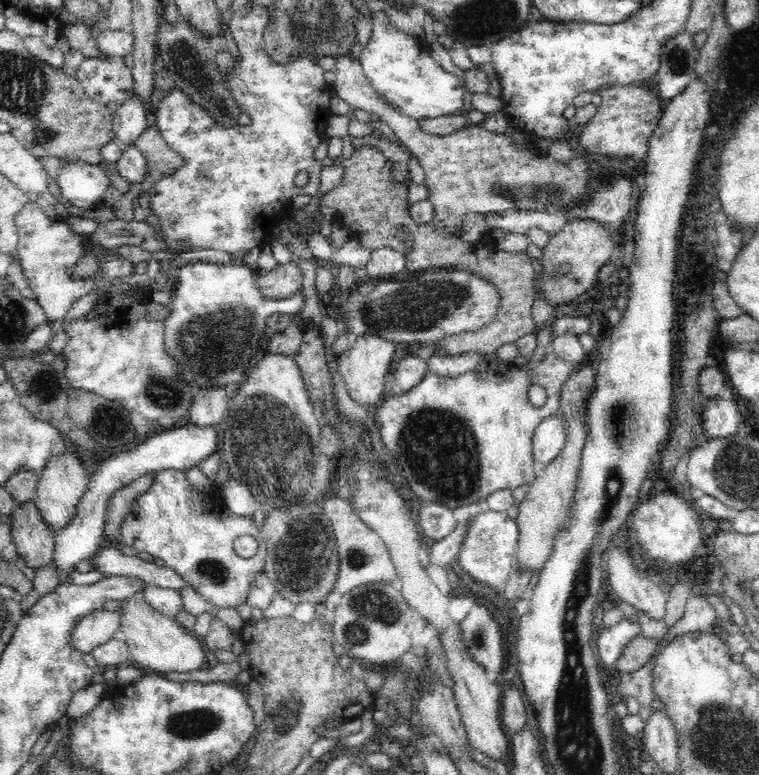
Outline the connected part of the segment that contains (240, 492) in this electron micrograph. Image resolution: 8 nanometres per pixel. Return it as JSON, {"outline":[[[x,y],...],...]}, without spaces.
{"outline":[[[229,477],[222,484],[222,498],[228,511],[242,517],[252,517],[261,505],[255,500],[250,491],[250,486],[242,480]]]}

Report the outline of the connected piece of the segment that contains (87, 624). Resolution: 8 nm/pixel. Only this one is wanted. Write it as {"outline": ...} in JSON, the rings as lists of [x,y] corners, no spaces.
{"outline":[[[102,608],[83,617],[70,636],[71,646],[82,654],[91,653],[94,648],[120,633],[121,622],[117,612]]]}

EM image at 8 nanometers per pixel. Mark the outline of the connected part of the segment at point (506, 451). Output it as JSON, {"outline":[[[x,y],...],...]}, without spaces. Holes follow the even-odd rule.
{"outline":[[[554,351],[536,364],[532,372],[520,370],[512,362],[506,362],[496,354],[484,355],[474,370],[458,376],[441,377],[428,371],[420,384],[400,395],[388,393],[375,408],[376,426],[382,442],[402,468],[402,476],[410,482],[414,494],[422,504],[439,503],[456,508],[480,503],[498,490],[511,491],[536,478],[533,467],[532,435],[544,420],[557,414],[561,386],[572,370],[570,363],[561,359]],[[538,384],[546,388],[546,404],[536,408],[530,404],[526,390]]]}

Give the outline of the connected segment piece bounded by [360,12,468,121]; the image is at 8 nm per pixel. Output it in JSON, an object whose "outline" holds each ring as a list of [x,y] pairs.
{"outline":[[[376,12],[372,20],[372,38],[362,50],[362,67],[376,91],[392,109],[420,121],[424,118],[463,113],[468,109],[468,93],[458,84],[458,78],[446,72],[428,52],[422,52],[423,42],[400,32],[396,24],[384,14]]]}

